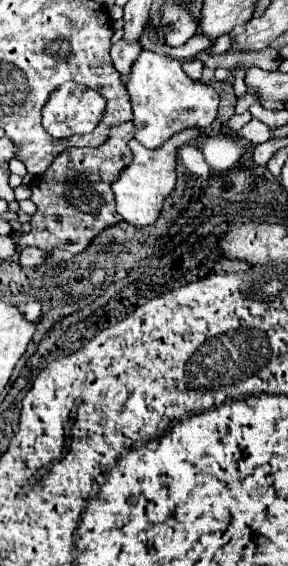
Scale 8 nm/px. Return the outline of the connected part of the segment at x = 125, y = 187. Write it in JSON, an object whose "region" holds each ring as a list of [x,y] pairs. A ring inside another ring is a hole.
{"region":[[[189,127],[183,129],[175,135],[171,135],[161,147],[157,149],[147,149],[141,143],[137,143],[135,139],[129,141],[129,149],[133,151],[133,161],[131,165],[127,165],[119,177],[113,181],[111,189],[115,193],[115,201],[117,201],[117,213],[121,213],[121,217],[127,223],[133,225],[151,225],[157,221],[159,211],[163,207],[163,199],[173,191],[175,187],[175,157],[177,157],[177,149],[185,143],[189,143],[191,139],[199,137],[199,127]]]}

